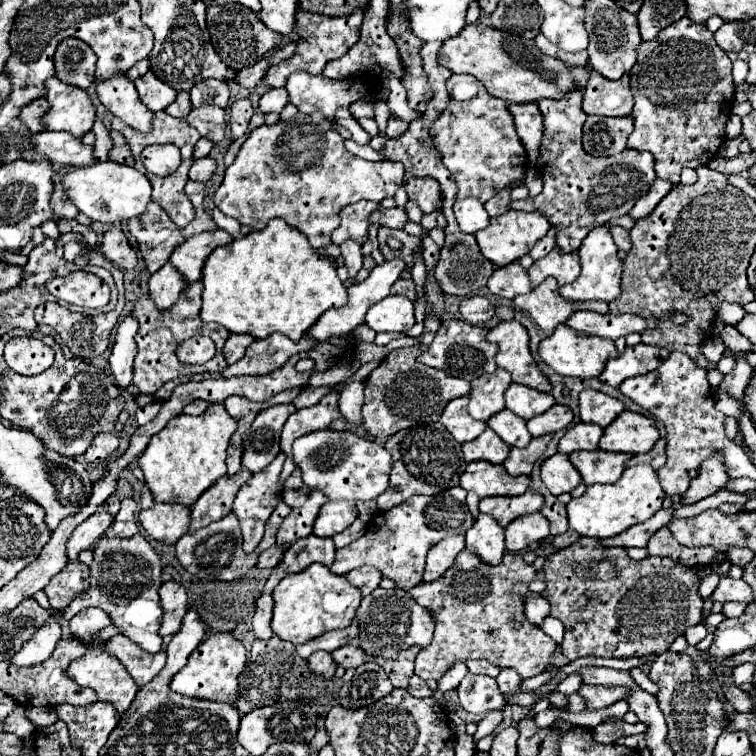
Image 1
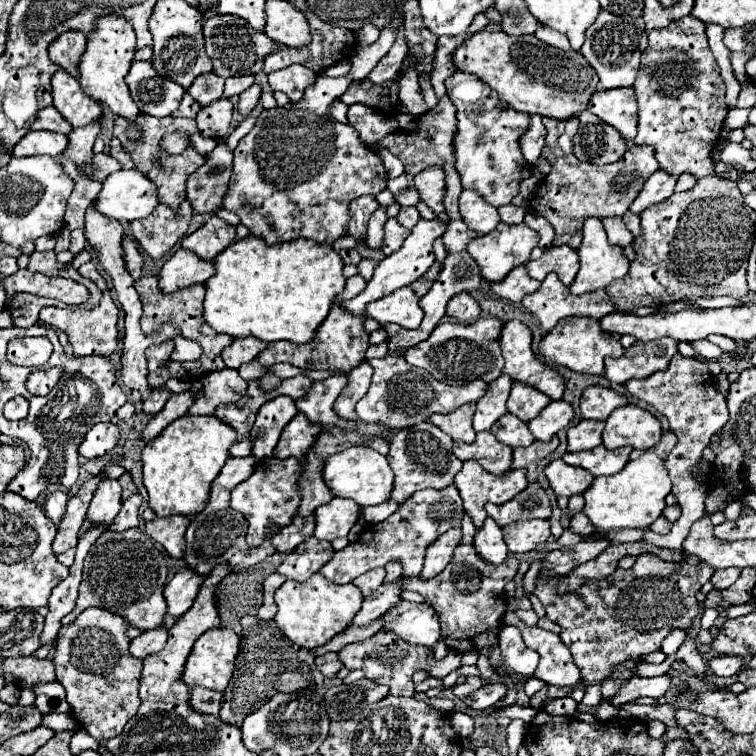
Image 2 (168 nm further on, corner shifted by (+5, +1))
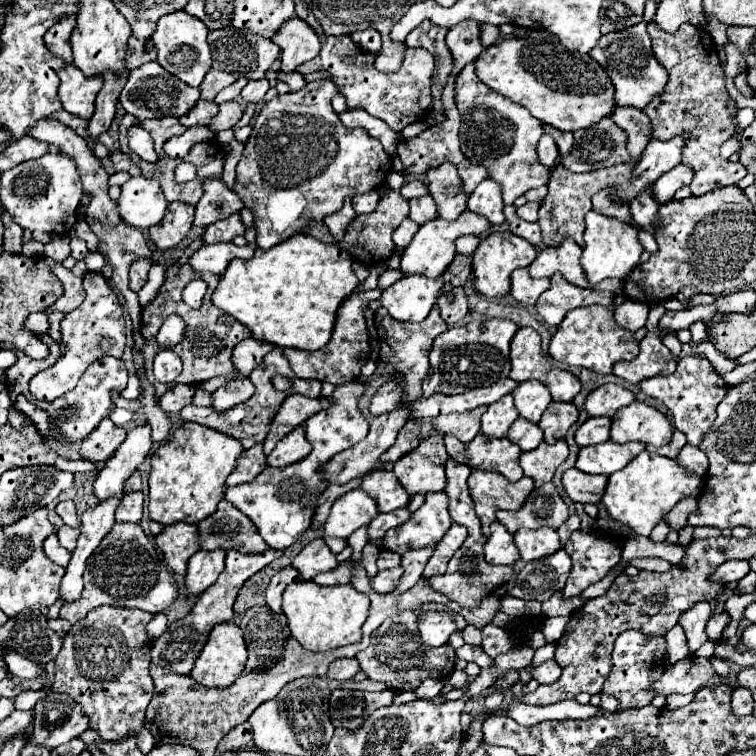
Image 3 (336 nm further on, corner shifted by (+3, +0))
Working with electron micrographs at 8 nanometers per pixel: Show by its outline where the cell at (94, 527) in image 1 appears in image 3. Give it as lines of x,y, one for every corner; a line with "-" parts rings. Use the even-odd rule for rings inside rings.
149,424
135,426
127,440
117,448
117,452
105,462
97,480
95,480
95,496
109,498
123,494
123,482
137,470
137,466
147,458
153,448

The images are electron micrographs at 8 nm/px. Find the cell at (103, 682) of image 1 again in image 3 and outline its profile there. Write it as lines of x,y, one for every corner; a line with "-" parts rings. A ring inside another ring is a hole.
99,606
91,610
89,616
85,616
81,622
73,624
69,634
63,638
61,652
55,658
55,676
51,682
53,692
65,692
69,694
77,704
81,704
83,712
89,716
89,726
101,734
105,740
119,740
129,730
137,730
138,748
147,755
155,746
152,734
143,726
145,722
145,710
153,698
153,678
149,674
151,654
147,648
149,636
147,636
147,624
151,622
153,614
143,610
131,610
131,608
117,608
117,606

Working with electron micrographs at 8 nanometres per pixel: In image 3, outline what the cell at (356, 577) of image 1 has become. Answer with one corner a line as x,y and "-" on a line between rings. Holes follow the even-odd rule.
399,566
399,568
391,568
391,570
381,570
375,578
371,578
373,590
379,592
379,594
387,594
387,592
391,592
393,588
397,588
397,582
399,582
401,574
403,574
401,566

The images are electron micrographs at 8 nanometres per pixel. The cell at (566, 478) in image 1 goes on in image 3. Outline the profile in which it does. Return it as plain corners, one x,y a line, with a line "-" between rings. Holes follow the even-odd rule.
569,468
563,474
565,492
573,502
579,504
599,504
607,486
607,476
591,476
577,468

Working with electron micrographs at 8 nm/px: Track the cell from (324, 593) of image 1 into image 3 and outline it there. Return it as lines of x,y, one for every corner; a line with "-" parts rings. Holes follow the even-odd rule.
315,582
289,584
283,594
283,612
295,640
311,652
327,652
361,640
361,626
369,614
369,598
349,586
319,586

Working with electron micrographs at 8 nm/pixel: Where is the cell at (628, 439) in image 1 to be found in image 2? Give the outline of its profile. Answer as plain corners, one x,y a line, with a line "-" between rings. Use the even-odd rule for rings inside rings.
625,405
615,409
605,421
603,445
607,449
633,447
633,449
651,449
661,439
659,421
645,409
637,405

